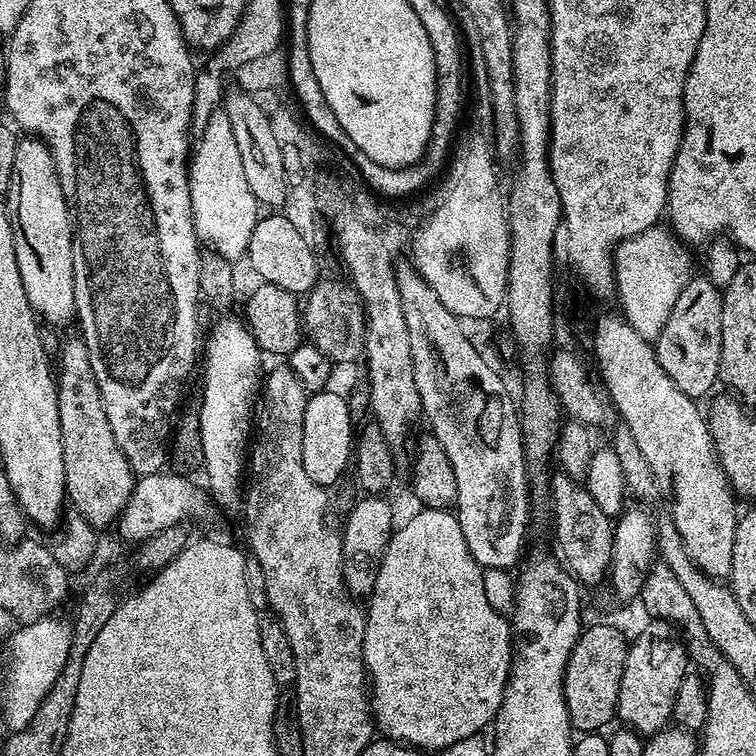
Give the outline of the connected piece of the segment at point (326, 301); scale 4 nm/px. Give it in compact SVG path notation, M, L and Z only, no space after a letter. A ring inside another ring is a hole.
M321 279L302 300L302 323L305 337L326 354L333 365L352 364L364 354L364 305L356 291L347 283L335 284Z

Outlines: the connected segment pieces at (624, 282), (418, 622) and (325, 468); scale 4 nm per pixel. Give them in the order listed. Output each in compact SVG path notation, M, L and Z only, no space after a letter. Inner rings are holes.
M668 226L647 228L642 234L624 240L616 248L612 269L616 271L615 295L620 296L620 308L625 320L642 338L654 342L662 332L678 294L691 282L692 256L683 240Z
M424 508L419 510L404 525L397 527L392 534L392 541L388 543L388 549L386 554L382 558L382 566L378 570L378 578L374 582L374 590L371 596L366 600L366 615L368 621L366 622L366 630L364 631L364 641L362 642L362 654L364 655L364 668L368 672L368 678L370 681L370 699L372 702L372 714L374 717L374 724L377 729L380 728L385 737L390 740L399 740L401 744L411 744L414 748L421 750L427 750L427 748L433 748L433 750L439 750L441 748L449 748L454 746L454 742L462 742L462 738L470 738L477 734L483 733L483 728L493 723L496 719L496 711L500 709L500 703L504 697L504 687L508 685L508 675L512 673L512 658L514 655L514 629L507 619L503 615L500 615L498 610L494 610L493 606L490 606L489 600L487 600L485 591L483 590L484 573L480 567L480 563L474 558L474 554L470 554L470 546L466 546L466 538L462 535L462 526L456 521L455 515L451 511L442 508Z
M332 391L313 392L309 395L306 402L306 418L302 426L302 466L306 466L306 474L310 474L310 478L314 478L314 482L325 486L332 486L332 483L347 468L349 471L350 461L354 456L354 428L352 432L354 417L352 411L348 409L347 399L343 395L340 397L338 393Z

